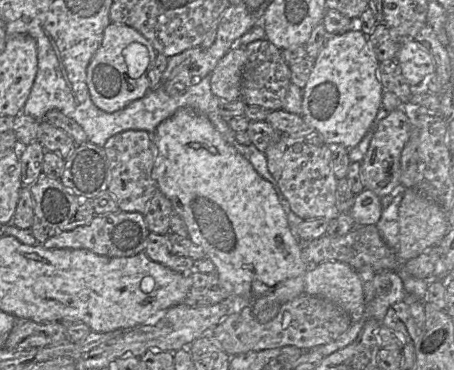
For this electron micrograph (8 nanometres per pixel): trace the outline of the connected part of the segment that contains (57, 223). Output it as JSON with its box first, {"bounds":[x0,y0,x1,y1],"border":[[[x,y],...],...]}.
{"bounds":[29,173,95,244],"border":[[[41,173],[29,189],[34,202],[34,221],[30,230],[38,243],[42,244],[61,232],[87,225],[95,216],[92,201],[72,193],[60,179],[51,179]]]}

